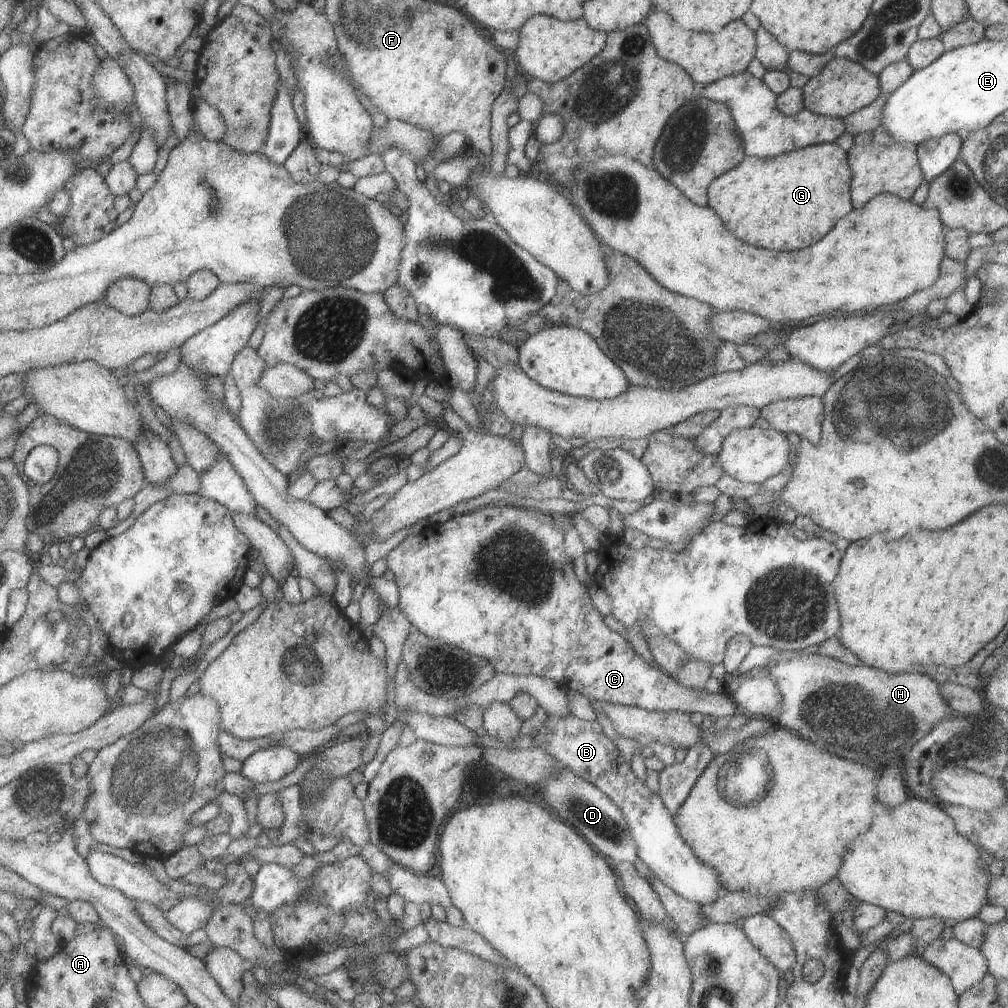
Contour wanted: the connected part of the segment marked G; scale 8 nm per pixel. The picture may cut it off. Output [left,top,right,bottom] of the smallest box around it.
[707,142,851,250]

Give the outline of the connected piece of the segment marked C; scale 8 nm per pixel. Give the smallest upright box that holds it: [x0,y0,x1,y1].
[386,500,737,717]

